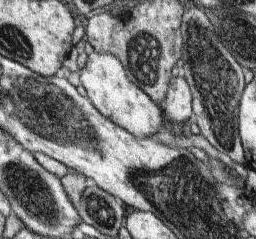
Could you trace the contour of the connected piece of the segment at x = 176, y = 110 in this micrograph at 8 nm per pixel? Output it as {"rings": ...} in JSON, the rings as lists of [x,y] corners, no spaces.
{"rings":[[[185,77],[171,78],[161,107],[166,123],[188,125],[189,119],[193,118],[192,93]]]}

